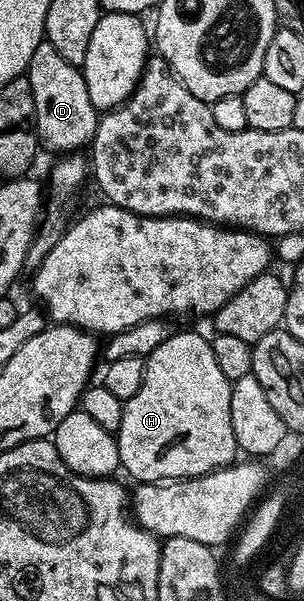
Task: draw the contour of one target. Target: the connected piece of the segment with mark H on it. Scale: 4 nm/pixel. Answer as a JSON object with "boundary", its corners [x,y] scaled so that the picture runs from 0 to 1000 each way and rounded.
{"boundary":[[[566,552],[563,561],[543,564],[530,577],[516,577],[516,584],[477,596],[464,646],[405,676],[398,710],[385,722],[401,785],[447,794],[441,799],[457,804],[523,804],[539,797],[658,794],[763,772],[786,747],[753,684],[763,639],[714,612],[701,577],[678,559],[668,562],[655,554]]]}

